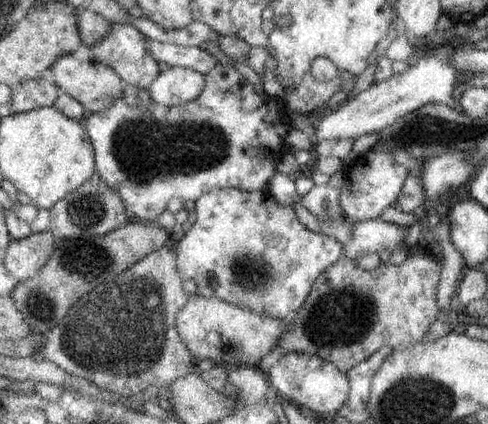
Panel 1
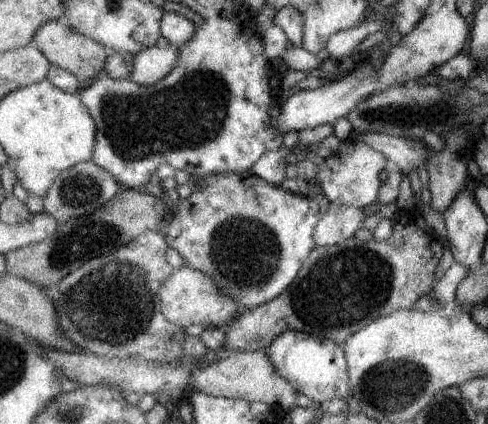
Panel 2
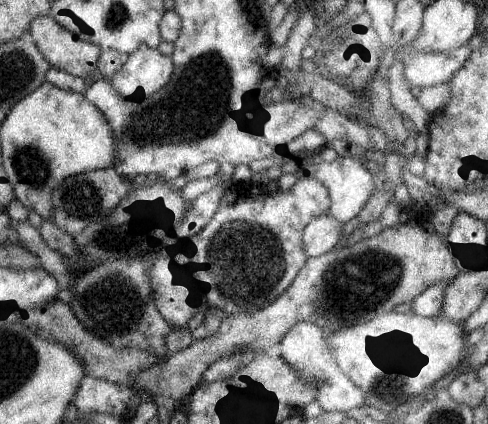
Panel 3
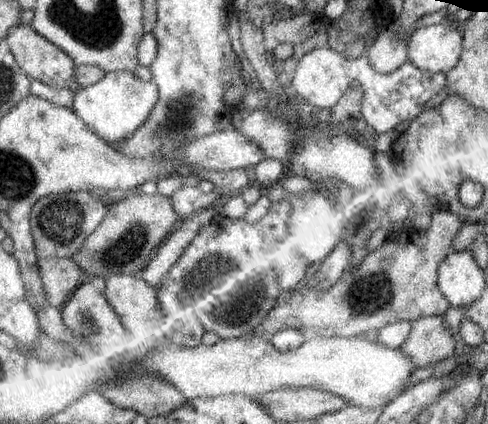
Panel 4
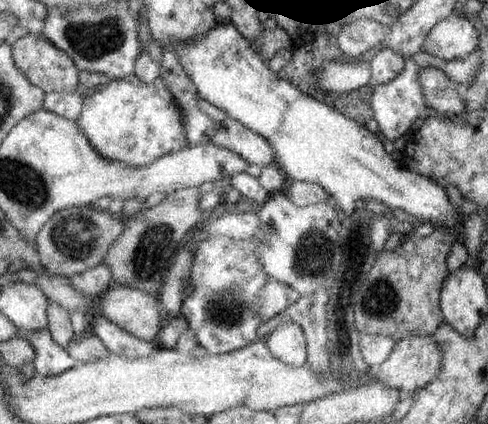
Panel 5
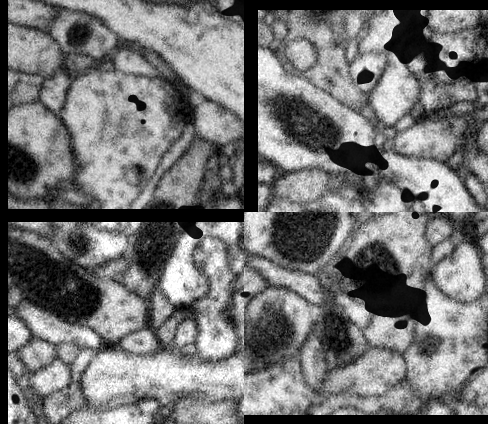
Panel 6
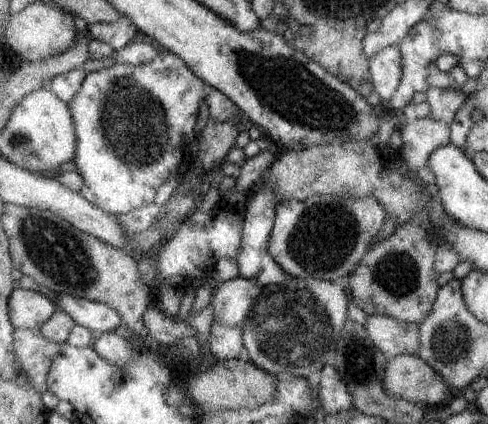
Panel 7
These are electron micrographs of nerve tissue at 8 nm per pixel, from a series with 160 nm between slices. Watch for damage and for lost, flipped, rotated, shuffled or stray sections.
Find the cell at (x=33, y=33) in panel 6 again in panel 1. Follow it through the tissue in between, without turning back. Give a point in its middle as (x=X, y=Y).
(x=98, y=87)

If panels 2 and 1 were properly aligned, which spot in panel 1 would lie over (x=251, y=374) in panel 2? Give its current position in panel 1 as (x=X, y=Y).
(x=261, y=401)

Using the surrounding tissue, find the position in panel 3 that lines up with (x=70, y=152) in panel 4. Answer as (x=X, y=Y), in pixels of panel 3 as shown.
(x=93, y=136)

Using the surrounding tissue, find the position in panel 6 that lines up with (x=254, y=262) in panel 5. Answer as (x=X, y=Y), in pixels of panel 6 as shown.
(x=244, y=234)

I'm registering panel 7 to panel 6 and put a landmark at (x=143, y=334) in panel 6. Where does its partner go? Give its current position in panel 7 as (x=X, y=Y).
(x=155, y=310)

